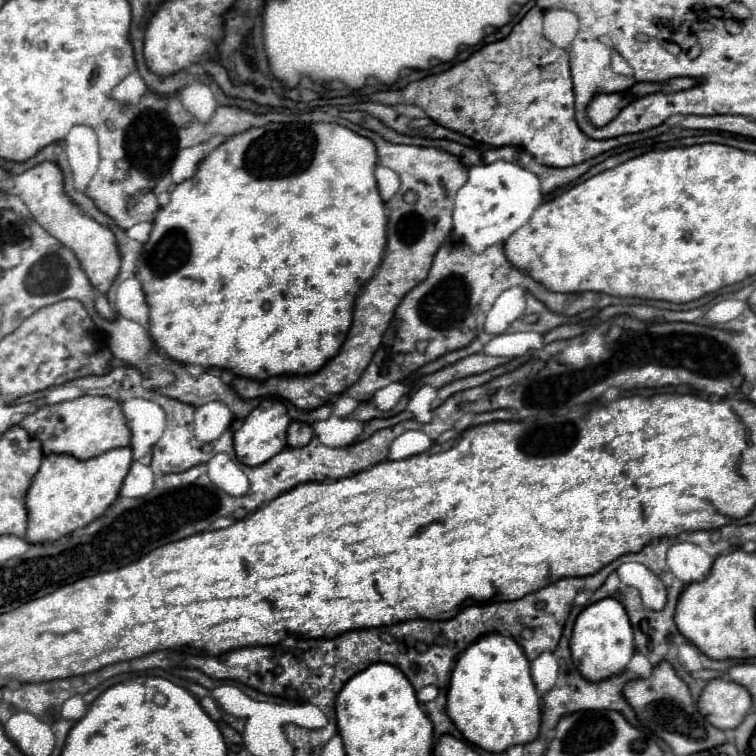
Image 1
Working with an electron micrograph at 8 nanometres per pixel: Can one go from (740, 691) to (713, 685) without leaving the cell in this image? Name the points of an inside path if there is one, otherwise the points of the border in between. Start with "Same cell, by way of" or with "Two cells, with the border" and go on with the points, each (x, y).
Same cell, by way of (727, 687)

